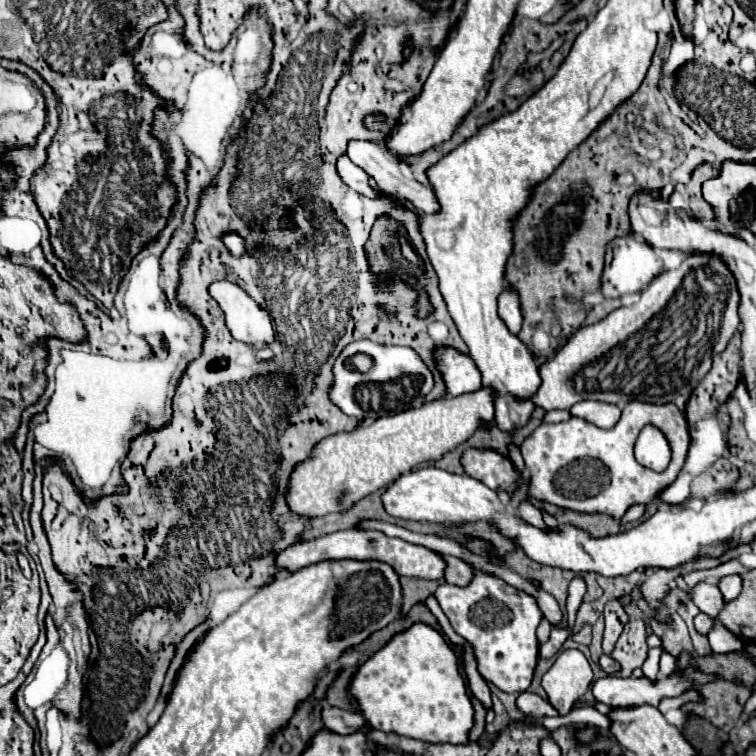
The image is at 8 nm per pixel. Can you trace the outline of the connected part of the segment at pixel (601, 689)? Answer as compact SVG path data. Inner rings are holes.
M688 669L684 677L672 673L666 679L658 679L654 683L648 677L622 679L622 677L608 675L604 679L594 681L592 693L594 693L596 701L610 705L610 707L626 707L626 705L656 707L662 697L676 697L676 695L684 693L692 685L692 681L708 683L712 679L714 679L714 675L702 673L698 669Z

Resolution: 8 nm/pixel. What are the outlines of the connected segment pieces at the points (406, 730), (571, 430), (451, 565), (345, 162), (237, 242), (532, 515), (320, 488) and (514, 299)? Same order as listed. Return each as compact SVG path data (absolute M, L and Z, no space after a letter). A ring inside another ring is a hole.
M424 623L398 633L374 653L352 679L350 695L358 701L362 717L380 731L406 735L430 743L468 743L474 709L458 671L458 653Z
M626 403L612 429L600 429L580 417L572 417L564 423L544 423L522 443L526 475L530 475L528 495L564 509L606 513L620 519L632 505L646 505L678 477L688 455L688 445L688 421L686 417L682 419L682 413L674 403ZM646 425L662 429L670 443L672 461L662 473L646 469L634 457L634 443Z
M439 555L446 561L446 583L450 585L458 585L458 587L466 587L472 579L474 579L474 569L470 569L464 561L456 559L450 555Z
M340 157L340 159L338 159L338 175L342 177L342 181L344 181L348 187L356 189L358 193L362 193L362 195L366 195L366 197L370 197L370 199L380 199L380 197L384 197L384 195L390 195L390 193L384 193L382 189L372 187L372 185L368 183L368 181L370 181L368 173L366 173L364 169L356 167L348 157Z
M228 233L228 235L224 235L222 237L222 241L226 243L226 247L232 251L232 255L242 255L244 251L246 251L246 247L244 247L244 239L242 237L238 237L238 235L232 235L232 233Z
M526 499L526 501L522 501L520 503L520 507L518 507L518 513L522 515L522 519L524 521L528 521L528 523L532 523L532 525L536 525L536 527L540 527L540 529L544 529L546 525L544 525L544 521L542 521L542 515L540 515L540 511Z
M482 387L470 395L436 399L424 403L420 409L380 417L368 427L358 427L356 431L320 441L314 447L312 457L300 463L292 473L286 495L290 509L314 519L348 511L362 497L392 483L396 475L410 471L418 463L440 459L444 453L464 443L482 421L494 421L492 397L492 391Z
M502 291L500 299L498 299L498 311L500 311L500 319L504 319L504 325L508 327L508 331L512 331L514 335L518 335L520 325L522 325L522 313L520 313L520 301L516 291Z

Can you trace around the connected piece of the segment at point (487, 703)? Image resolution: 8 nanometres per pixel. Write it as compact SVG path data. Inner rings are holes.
M434 595L428 597L426 605L432 612L432 615L438 619L438 623L440 623L440 627L442 627L442 633L448 637L448 641L450 641L450 643L458 649L458 653L460 653L462 669L464 669L464 675L466 675L466 679L468 679L468 689L470 689L472 697L476 697L476 699L482 703L482 707L484 707L486 711L490 711L490 709L492 709L492 693L490 693L490 687L486 685L486 681L482 679L482 675L480 675L478 669L476 669L476 661L474 661L474 655L472 655L472 647L470 647L460 635L456 635L456 631L452 629L448 617L446 617L444 611L438 607L438 601L436 601Z

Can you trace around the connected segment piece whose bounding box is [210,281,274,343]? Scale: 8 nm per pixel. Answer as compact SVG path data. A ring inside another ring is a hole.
M216 281L210 285L210 295L218 301L226 315L230 333L246 343L270 343L274 341L274 329L270 315L258 307L258 303L228 281Z

